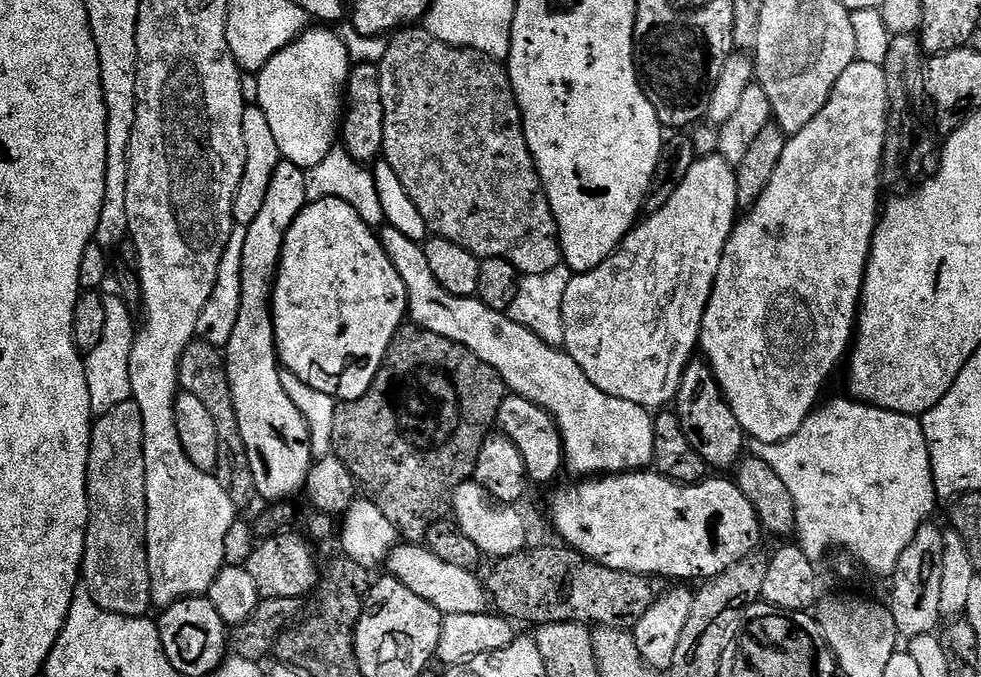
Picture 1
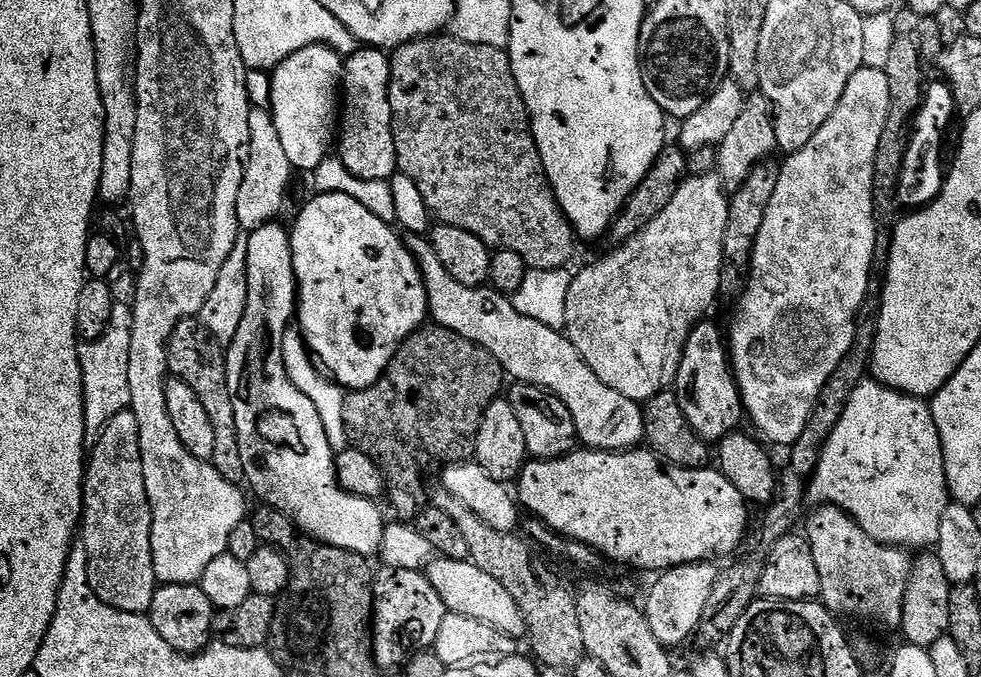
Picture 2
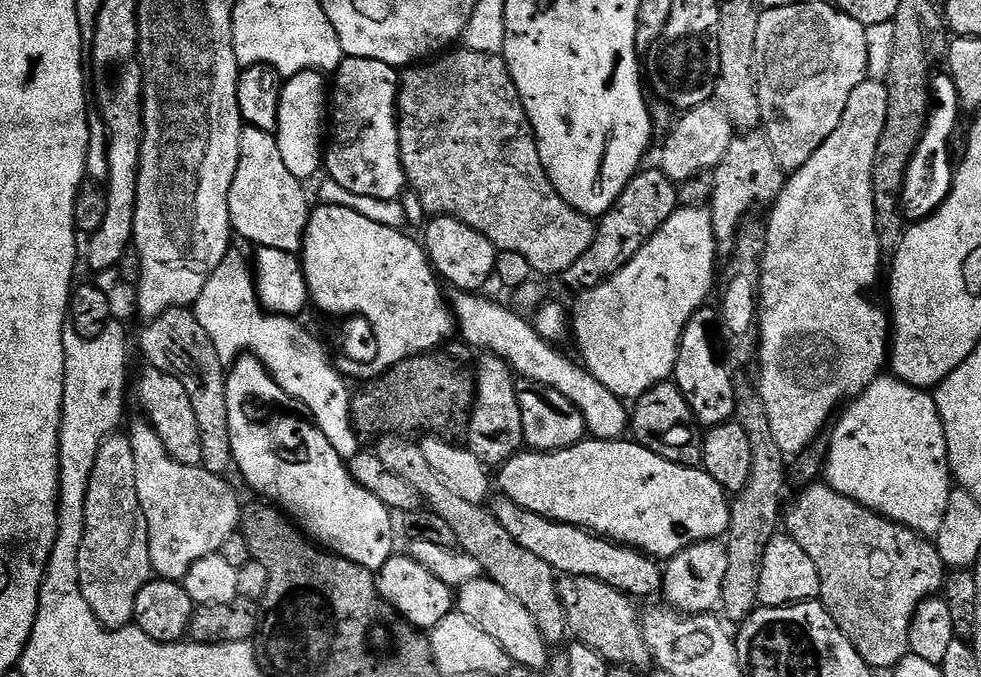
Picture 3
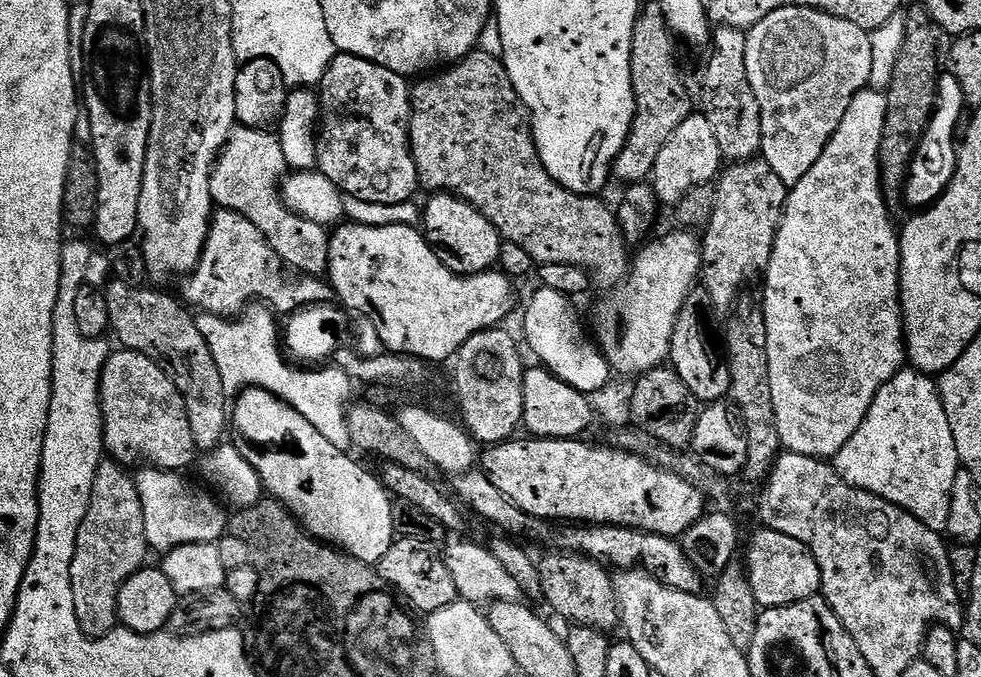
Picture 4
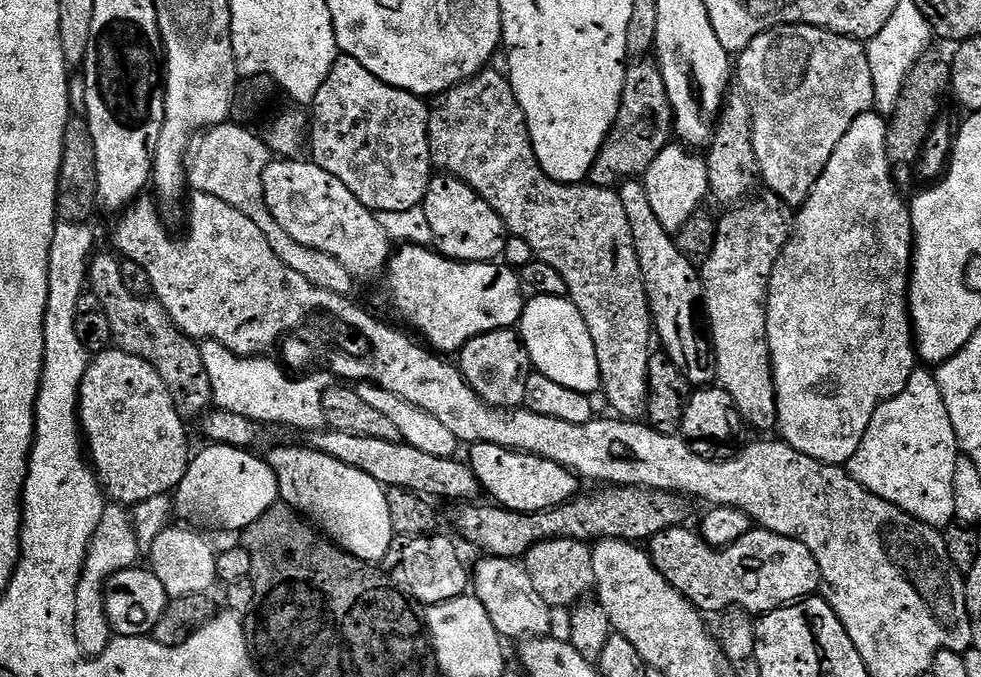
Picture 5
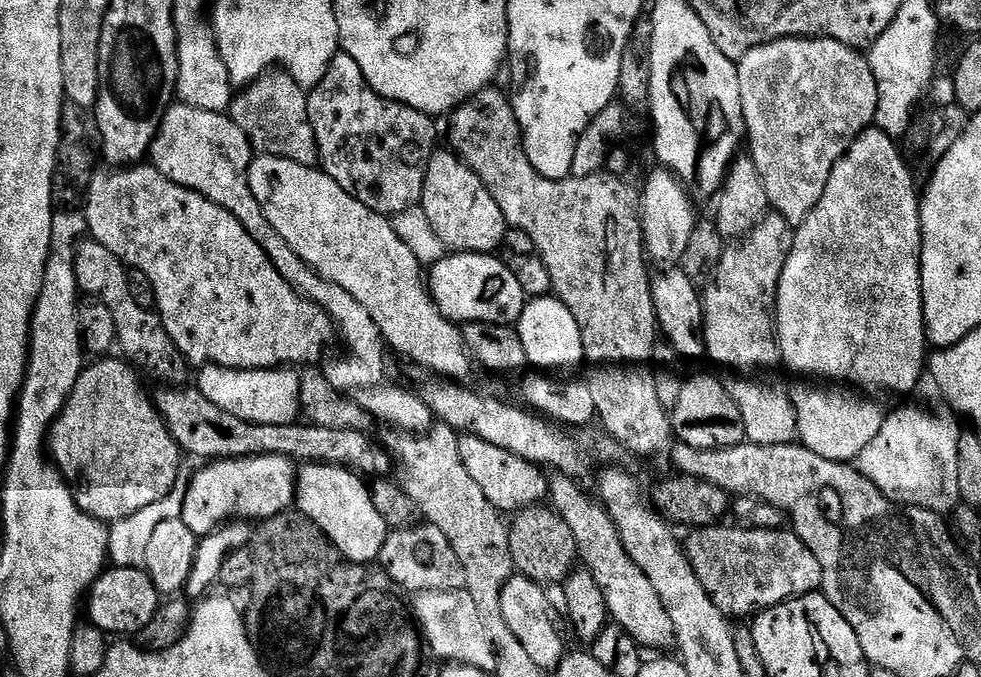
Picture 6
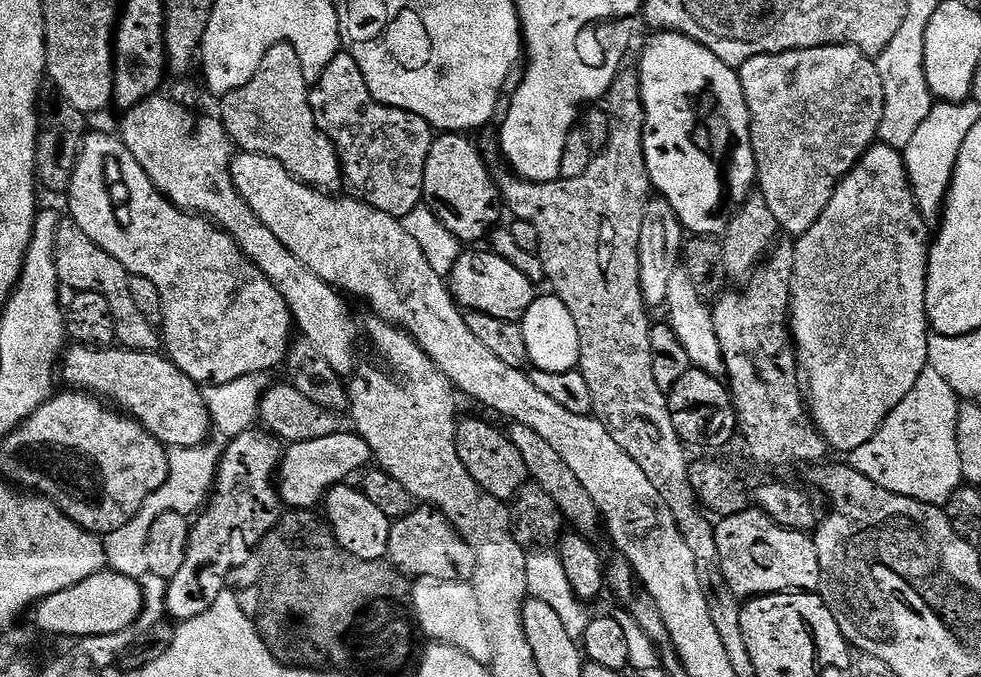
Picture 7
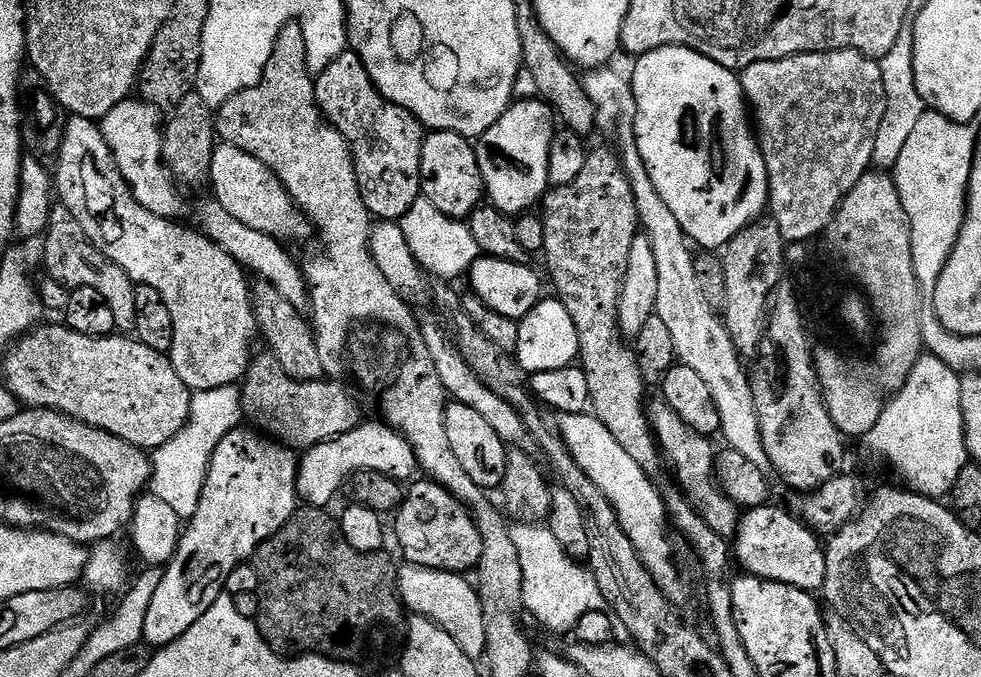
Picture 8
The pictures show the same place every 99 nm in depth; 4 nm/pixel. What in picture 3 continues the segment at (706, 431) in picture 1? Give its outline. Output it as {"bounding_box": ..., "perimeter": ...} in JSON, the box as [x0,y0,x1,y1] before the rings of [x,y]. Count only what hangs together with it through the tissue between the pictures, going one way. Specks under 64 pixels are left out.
{"bounding_box":[674,306,736,429],"perimeter":[[[705,306],[690,314],[690,322],[686,322],[680,339],[674,383],[682,398],[686,398],[697,425],[705,429],[716,428],[735,417],[736,391],[729,365],[718,351],[718,312],[715,307]]]}

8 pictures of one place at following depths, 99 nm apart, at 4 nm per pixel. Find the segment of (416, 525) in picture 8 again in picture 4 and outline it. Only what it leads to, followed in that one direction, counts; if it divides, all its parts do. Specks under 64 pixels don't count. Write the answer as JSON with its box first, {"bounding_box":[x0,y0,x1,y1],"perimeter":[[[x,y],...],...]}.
{"bounding_box":[378,536,458,614],"perimeter":[[[405,536],[393,539],[390,550],[386,550],[386,554],[380,559],[378,571],[389,586],[405,601],[408,599],[418,611],[424,612],[423,614],[442,610],[442,606],[450,606],[458,598],[456,583],[446,566],[443,551],[433,541],[415,540]]]}

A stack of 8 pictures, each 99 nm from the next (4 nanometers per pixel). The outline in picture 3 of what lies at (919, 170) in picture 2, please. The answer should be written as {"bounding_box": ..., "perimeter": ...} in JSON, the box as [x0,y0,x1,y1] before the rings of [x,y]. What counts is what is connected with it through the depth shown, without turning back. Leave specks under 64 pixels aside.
{"bounding_box":[900,72,960,221],"perimeter":[[[946,72],[935,73],[931,77],[931,104],[926,127],[904,174],[900,201],[907,221],[924,220],[926,216],[940,208],[938,200],[944,196],[948,186],[946,141],[948,133],[958,128],[958,114],[960,115],[959,100],[951,76]]]}

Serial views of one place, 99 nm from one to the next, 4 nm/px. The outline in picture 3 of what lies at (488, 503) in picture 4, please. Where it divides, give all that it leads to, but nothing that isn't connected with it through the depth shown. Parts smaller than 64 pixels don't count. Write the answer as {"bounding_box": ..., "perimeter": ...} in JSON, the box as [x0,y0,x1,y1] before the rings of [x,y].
{"bounding_box":[490,494,664,598],"perimeter":[[[503,494],[491,497],[490,510],[494,518],[498,518],[498,526],[504,527],[506,534],[523,546],[530,554],[542,558],[560,576],[582,576],[598,578],[606,582],[606,586],[614,586],[622,594],[639,598],[652,596],[664,586],[664,569],[653,557],[630,548],[626,544],[616,544],[604,536],[589,532],[573,524],[563,524],[557,520],[546,518],[542,514],[534,514],[534,510],[526,510],[526,506],[518,506],[514,498]]]}

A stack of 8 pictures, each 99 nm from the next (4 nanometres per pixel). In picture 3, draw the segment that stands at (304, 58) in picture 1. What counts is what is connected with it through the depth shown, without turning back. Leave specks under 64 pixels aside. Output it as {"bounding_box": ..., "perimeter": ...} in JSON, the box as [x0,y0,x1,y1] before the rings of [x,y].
{"bounding_box":[274,70,330,182],"perimeter":[[[315,70],[299,72],[283,81],[274,135],[278,150],[282,150],[286,170],[290,170],[290,174],[301,182],[308,182],[316,171],[321,171],[322,157],[326,151],[326,113],[329,108],[330,88],[325,73]]]}

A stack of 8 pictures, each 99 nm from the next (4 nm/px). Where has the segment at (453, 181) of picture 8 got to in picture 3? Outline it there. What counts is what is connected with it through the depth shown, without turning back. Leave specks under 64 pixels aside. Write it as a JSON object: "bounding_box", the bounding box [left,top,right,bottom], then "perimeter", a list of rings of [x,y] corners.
{"bounding_box":[422,216,498,294],"perimeter":[[[437,216],[427,221],[428,229],[422,235],[424,251],[436,269],[436,275],[445,285],[453,284],[457,293],[473,294],[484,290],[488,279],[492,280],[496,270],[498,249],[486,238],[462,220],[453,216]]]}

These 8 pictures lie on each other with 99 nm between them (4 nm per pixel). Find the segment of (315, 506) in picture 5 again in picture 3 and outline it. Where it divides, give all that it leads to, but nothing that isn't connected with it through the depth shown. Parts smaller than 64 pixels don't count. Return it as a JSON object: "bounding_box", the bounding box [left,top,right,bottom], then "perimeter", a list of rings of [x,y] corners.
{"bounding_box":[226,354,394,574],"perimeter":[[[241,354],[235,364],[227,369],[226,414],[230,418],[230,446],[232,463],[240,476],[257,492],[257,497],[283,506],[287,515],[317,545],[327,551],[346,558],[358,566],[368,568],[373,574],[379,572],[385,562],[394,554],[392,548],[393,513],[370,490],[360,485],[348,470],[346,460],[335,452],[333,446],[322,434],[322,430],[311,419],[305,409],[292,397],[291,392],[282,390],[258,357]]]}

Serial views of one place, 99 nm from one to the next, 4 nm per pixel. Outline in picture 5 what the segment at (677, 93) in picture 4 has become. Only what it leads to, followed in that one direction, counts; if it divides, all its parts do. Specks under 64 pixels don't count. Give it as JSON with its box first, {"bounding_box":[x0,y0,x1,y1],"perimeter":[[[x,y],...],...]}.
{"bounding_box":[588,59,674,189],"perimeter":[[[641,59],[628,69],[616,125],[602,146],[588,180],[595,187],[615,189],[626,180],[643,178],[646,170],[650,170],[654,158],[658,158],[658,154],[662,154],[665,146],[673,143],[673,140],[674,121],[670,94],[666,92],[666,82],[660,73],[660,66],[651,59]]]}

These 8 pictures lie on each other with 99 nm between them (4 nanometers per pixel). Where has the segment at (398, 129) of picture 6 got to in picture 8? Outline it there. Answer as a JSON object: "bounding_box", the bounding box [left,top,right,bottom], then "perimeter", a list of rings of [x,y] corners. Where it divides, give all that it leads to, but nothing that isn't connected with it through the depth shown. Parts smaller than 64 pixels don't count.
{"bounding_box":[315,50,426,221],"perimeter":[[[351,50],[334,58],[334,62],[330,62],[330,66],[326,66],[326,70],[322,70],[315,77],[315,81],[316,104],[320,107],[321,114],[332,127],[339,130],[352,148],[352,161],[356,163],[358,186],[369,212],[377,221],[399,221],[422,196],[420,159],[426,135],[424,125],[417,120],[413,112],[390,102],[376,89],[366,66]]]}

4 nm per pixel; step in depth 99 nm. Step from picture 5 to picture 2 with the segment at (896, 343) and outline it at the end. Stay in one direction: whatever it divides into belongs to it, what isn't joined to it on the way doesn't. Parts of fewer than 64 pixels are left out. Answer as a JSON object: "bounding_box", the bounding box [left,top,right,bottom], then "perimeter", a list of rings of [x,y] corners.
{"bounding_box":[726,66,890,446],"perimeter":[[[861,66],[846,82],[844,92],[840,95],[840,101],[837,102],[830,118],[826,118],[826,122],[818,130],[818,134],[814,134],[814,138],[810,138],[810,142],[806,142],[806,146],[802,146],[802,150],[791,153],[785,159],[788,161],[781,168],[778,168],[774,198],[770,198],[770,206],[766,206],[766,216],[762,218],[762,230],[758,230],[756,241],[752,247],[750,267],[747,269],[749,272],[746,272],[746,283],[743,285],[742,295],[739,297],[739,299],[741,298],[740,305],[737,306],[736,313],[732,316],[732,325],[726,328],[726,352],[730,357],[730,372],[740,391],[740,403],[747,419],[748,416],[752,419],[753,426],[761,432],[759,435],[769,445],[784,444],[784,446],[790,446],[798,438],[798,434],[802,434],[802,430],[806,430],[806,422],[818,402],[822,386],[826,386],[830,374],[834,374],[834,370],[838,370],[838,366],[848,357],[848,353],[857,343],[856,315],[859,314],[860,307],[868,300],[867,284],[872,278],[875,248],[878,245],[876,208],[872,205],[872,196],[874,197],[876,192],[875,155],[878,154],[879,140],[882,138],[884,127],[887,126],[890,106],[890,82],[887,80],[886,72],[879,68]]]}

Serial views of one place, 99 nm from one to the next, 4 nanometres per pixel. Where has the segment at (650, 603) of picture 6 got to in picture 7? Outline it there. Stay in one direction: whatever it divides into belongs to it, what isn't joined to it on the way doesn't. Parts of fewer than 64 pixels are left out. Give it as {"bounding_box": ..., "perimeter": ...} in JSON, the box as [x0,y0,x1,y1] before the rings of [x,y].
{"bounding_box":[506,423,602,534],"perimeter":[[[513,423],[509,428],[512,429],[507,429],[506,434],[514,442],[514,446],[518,446],[518,454],[522,454],[522,458],[526,462],[531,483],[535,487],[546,490],[546,494],[550,494],[550,498],[554,498],[565,521],[572,525],[575,531],[585,534],[592,534],[596,527],[601,527],[602,517],[594,498],[590,498],[589,491],[582,486],[582,482],[578,482],[574,470],[570,470],[569,464],[560,457],[558,450],[554,450],[554,446],[550,446],[550,442],[546,442],[546,438],[542,438],[536,431],[530,430],[530,426]]]}

